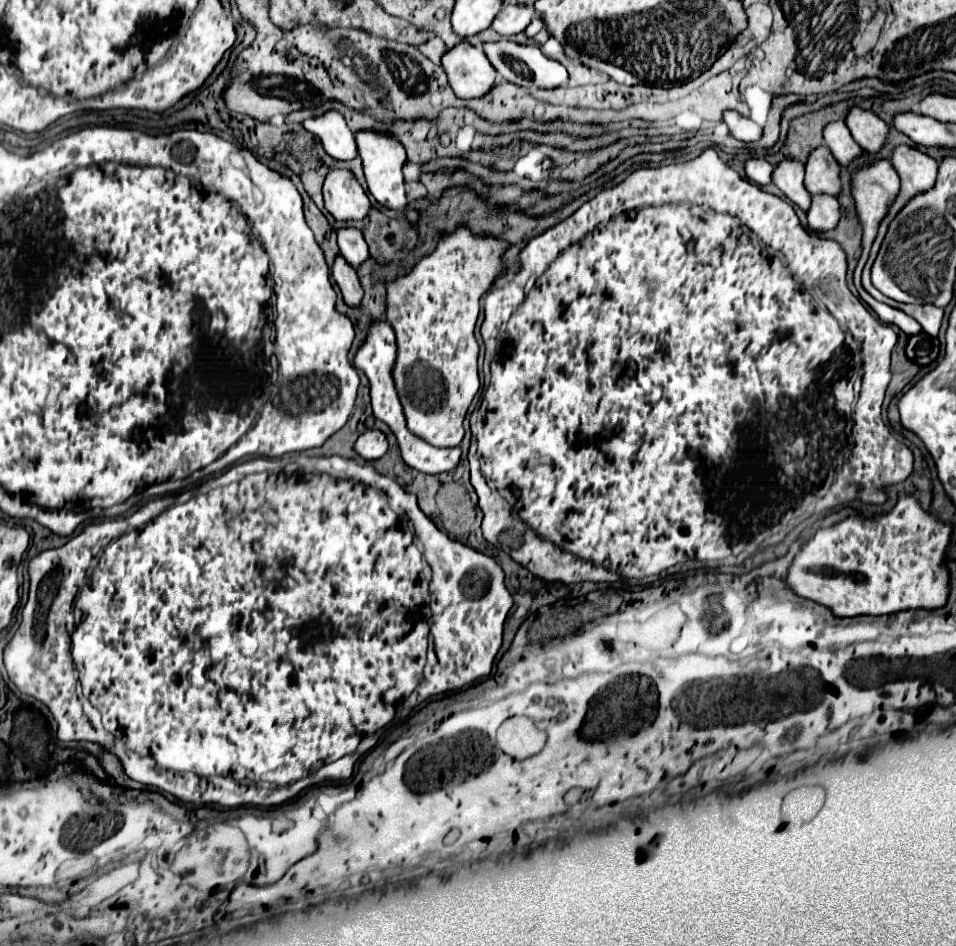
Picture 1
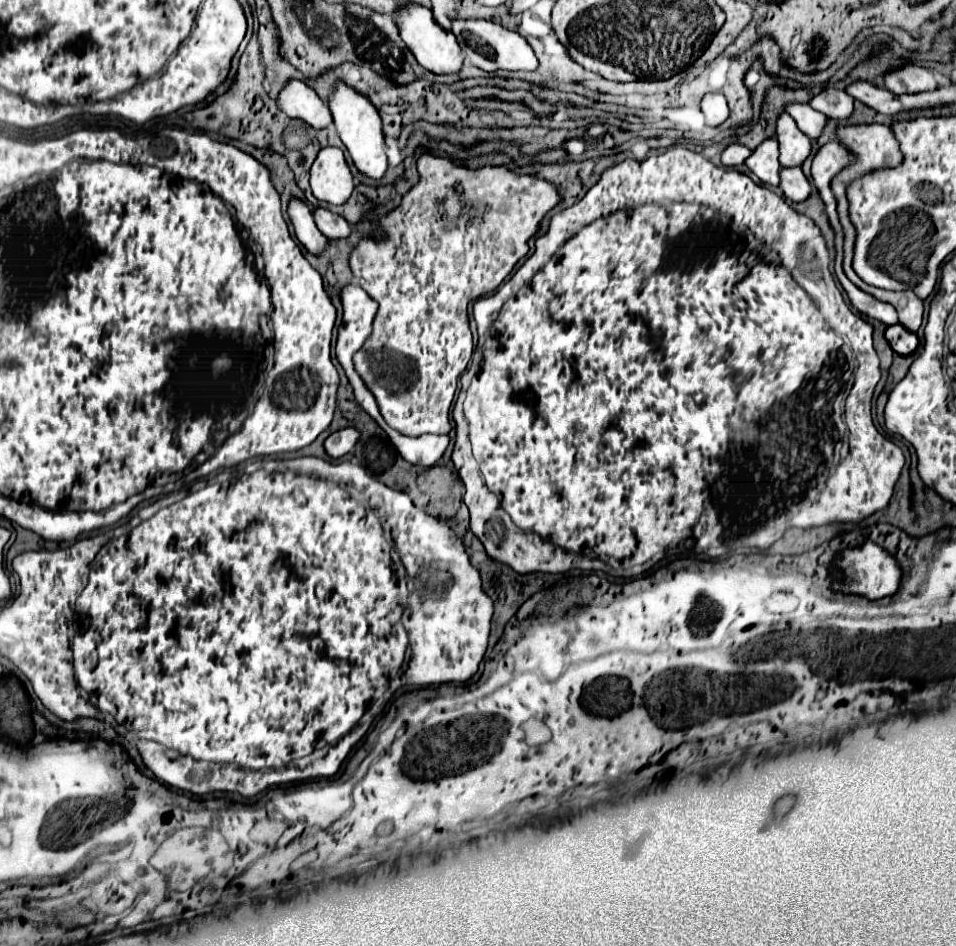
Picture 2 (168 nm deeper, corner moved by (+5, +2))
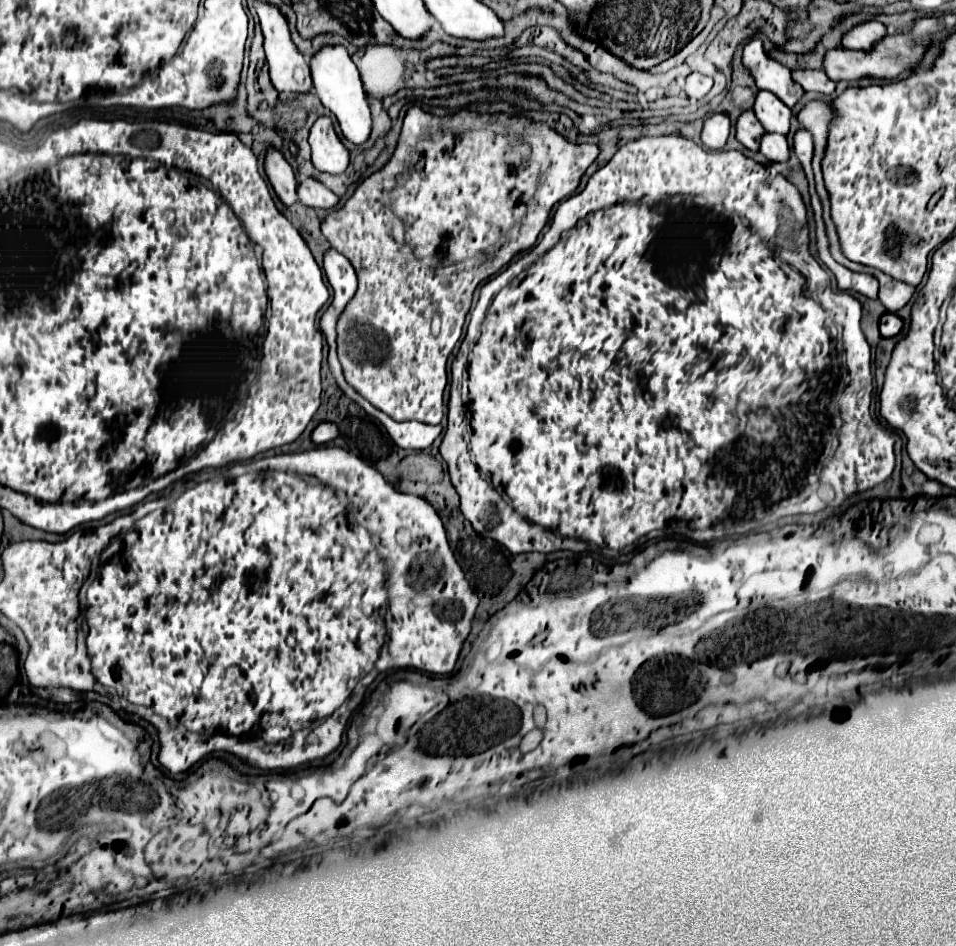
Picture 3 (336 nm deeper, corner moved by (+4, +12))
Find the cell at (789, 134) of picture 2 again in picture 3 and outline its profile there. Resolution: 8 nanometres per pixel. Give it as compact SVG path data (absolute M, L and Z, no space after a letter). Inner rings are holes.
M761 90L757 94L753 112L759 118L759 122L765 126L767 132L777 132L777 134L789 136L793 112L775 94Z

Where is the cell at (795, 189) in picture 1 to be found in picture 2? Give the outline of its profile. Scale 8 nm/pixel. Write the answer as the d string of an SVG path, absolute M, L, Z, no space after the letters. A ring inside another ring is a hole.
M774 138L762 140L744 162L764 184L778 188L778 142Z

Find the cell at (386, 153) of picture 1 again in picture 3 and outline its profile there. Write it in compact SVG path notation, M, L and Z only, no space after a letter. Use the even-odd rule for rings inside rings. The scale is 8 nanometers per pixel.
M325 46L311 58L309 64L311 64L311 78L313 78L315 92L323 102L323 106L337 116L343 136L351 144L365 144L371 138L371 128L373 128L371 108L367 102L363 82L359 78L359 70L351 60L351 56L347 54L347 50L343 46Z

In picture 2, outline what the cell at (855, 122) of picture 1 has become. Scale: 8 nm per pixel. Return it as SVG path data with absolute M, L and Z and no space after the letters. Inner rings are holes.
M824 88L820 94L810 98L808 104L834 120L848 120L852 114L852 96L836 88Z

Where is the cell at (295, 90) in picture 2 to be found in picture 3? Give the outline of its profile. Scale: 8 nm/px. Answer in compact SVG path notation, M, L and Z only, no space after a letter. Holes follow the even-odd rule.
M255 2L255 10L259 14L261 30L263 30L263 36L265 36L265 56L267 56L267 62L271 66L269 68L271 70L271 82L277 88L277 92L289 92L289 94L309 94L309 92L313 92L309 64L307 64L305 56L291 42L285 16L275 6L263 4L263 2Z

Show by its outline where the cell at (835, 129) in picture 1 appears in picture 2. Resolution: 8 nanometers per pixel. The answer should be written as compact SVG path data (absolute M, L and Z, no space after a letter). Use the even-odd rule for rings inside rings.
M790 102L784 106L784 112L788 112L794 122L798 124L798 128L808 136L808 138L818 138L822 128L826 126L826 116L822 116L820 112L816 112L814 108L810 108L808 104L800 104L800 102Z

